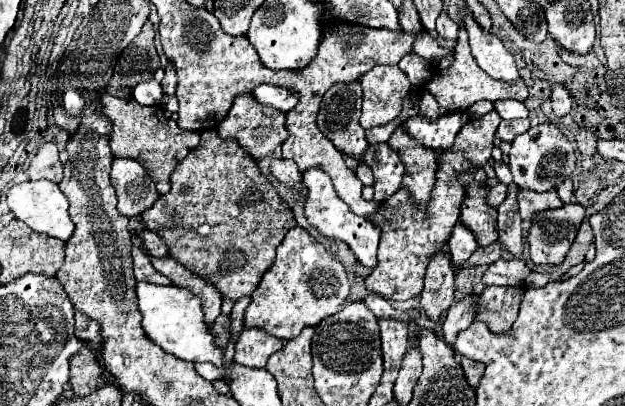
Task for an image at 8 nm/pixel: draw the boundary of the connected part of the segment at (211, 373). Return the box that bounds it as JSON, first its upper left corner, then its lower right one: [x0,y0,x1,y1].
[195,363,221,381]

